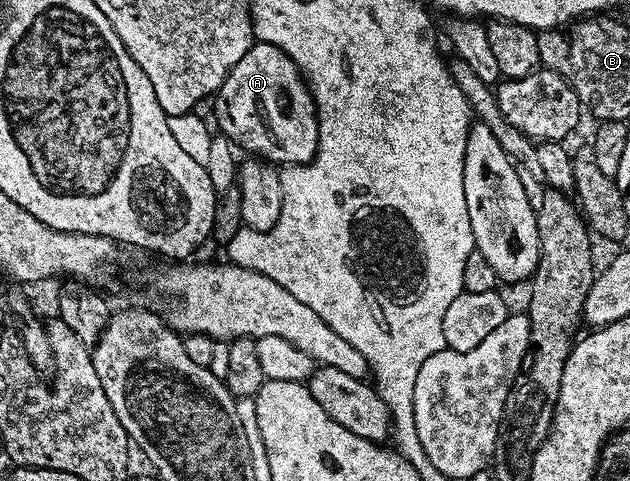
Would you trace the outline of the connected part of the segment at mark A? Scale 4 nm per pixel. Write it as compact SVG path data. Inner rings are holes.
M261 42L251 44L248 54L244 54L244 58L240 58L240 62L236 62L226 75L214 102L214 112L218 115L217 131L232 145L242 147L246 154L253 154L275 166L308 164L313 160L318 149L318 112L314 108L314 96L284 50Z

